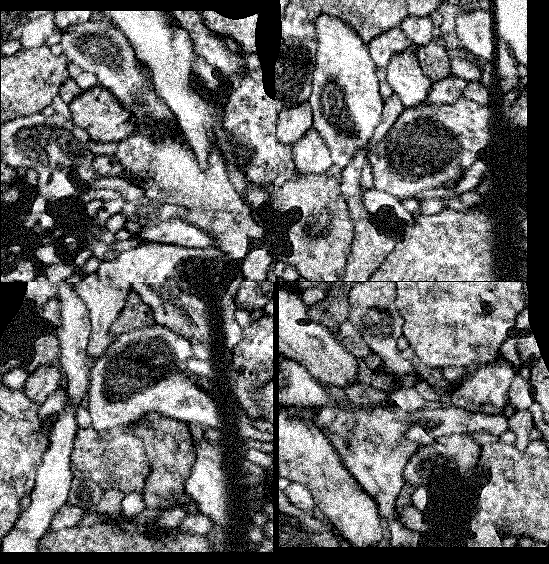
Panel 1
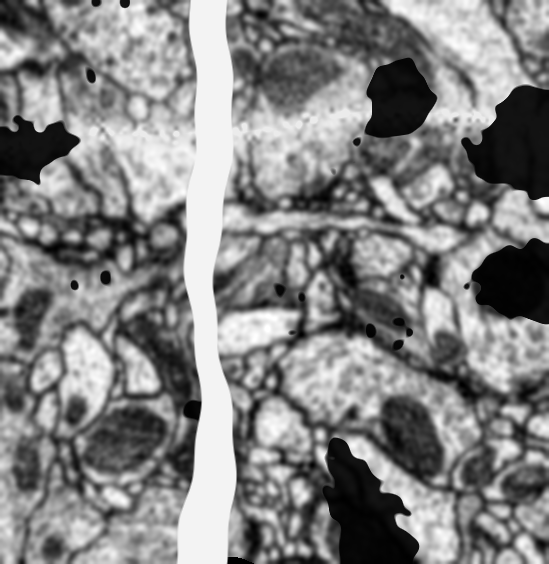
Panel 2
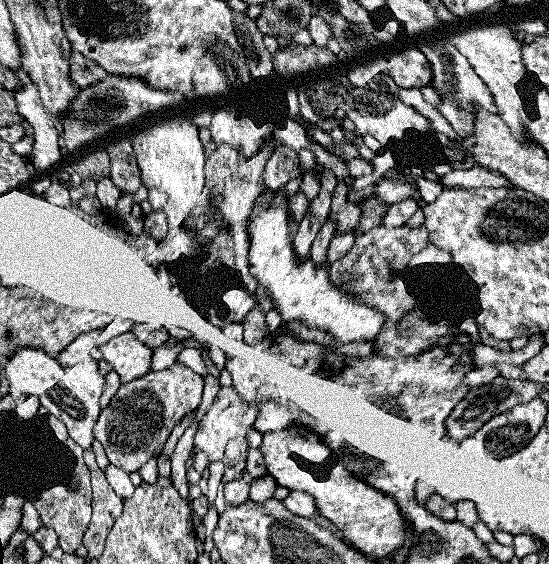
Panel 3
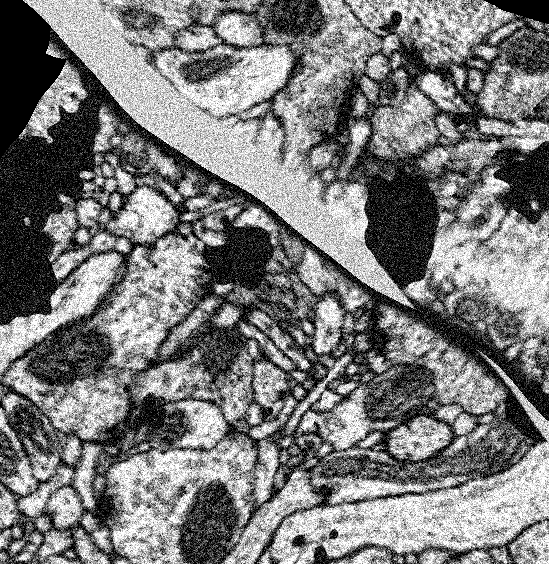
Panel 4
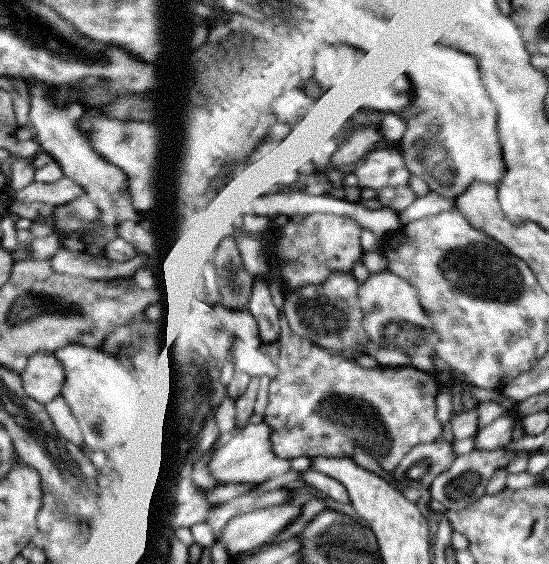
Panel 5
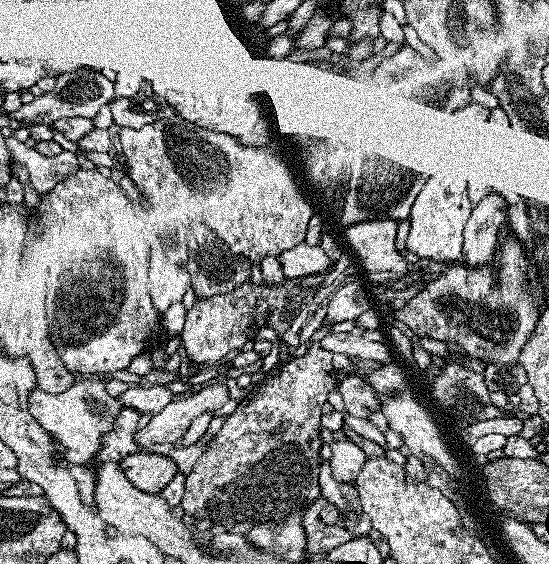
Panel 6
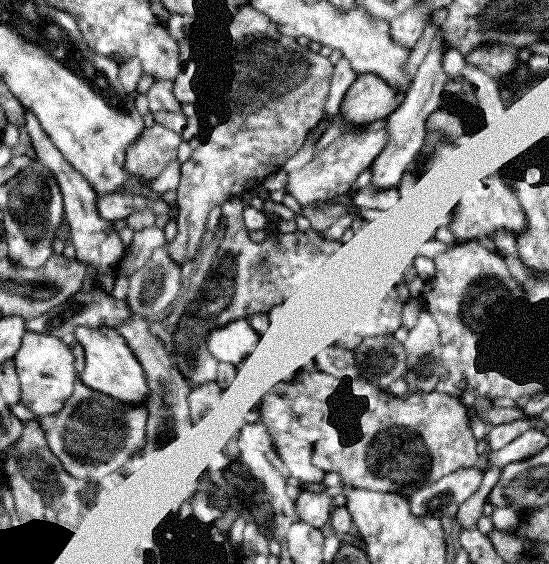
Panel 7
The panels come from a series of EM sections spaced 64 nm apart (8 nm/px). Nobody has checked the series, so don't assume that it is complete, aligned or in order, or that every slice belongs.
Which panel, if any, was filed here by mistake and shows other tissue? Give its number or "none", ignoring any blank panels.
none

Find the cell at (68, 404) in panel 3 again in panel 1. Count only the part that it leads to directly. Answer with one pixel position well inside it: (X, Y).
(346, 87)

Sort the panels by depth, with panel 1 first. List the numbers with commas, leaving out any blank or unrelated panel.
1, 3, 4, 2, 5, 6, 7

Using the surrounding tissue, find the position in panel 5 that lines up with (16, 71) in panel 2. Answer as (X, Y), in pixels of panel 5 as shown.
(20, 70)

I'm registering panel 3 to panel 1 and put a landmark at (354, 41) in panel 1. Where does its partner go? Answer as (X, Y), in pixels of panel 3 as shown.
(43, 353)

